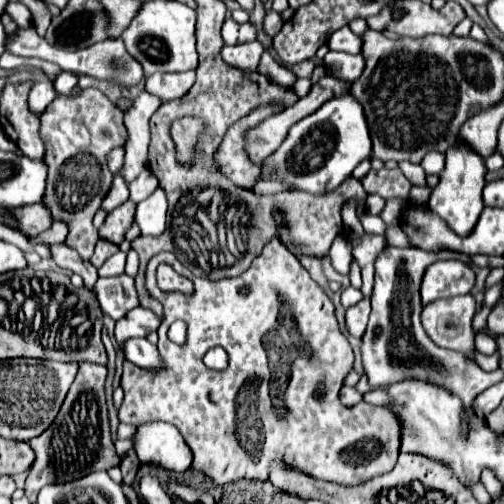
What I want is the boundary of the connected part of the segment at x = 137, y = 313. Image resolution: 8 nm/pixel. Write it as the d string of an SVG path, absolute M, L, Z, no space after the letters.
M134 308L130 310L122 320L116 322L116 342L120 346L120 350L124 350L126 340L130 338L146 338L150 332L158 330L160 320L156 318L154 312L146 310L146 308Z

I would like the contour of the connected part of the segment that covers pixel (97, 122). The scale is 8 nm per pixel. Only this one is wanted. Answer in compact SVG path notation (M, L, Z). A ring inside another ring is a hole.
M86 88L78 98L56 96L52 100L40 116L40 136L46 144L44 160L48 166L46 196L42 196L42 202L50 212L54 212L54 222L66 222L68 236L64 244L74 248L84 260L90 260L94 246L100 240L92 218L102 206L102 200L114 180L114 174L108 170L106 156L128 140L124 114L98 88Z

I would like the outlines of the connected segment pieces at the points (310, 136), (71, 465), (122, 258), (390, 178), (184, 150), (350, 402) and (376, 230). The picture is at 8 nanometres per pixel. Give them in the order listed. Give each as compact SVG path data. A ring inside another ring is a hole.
M350 92L336 96L322 104L316 112L302 118L290 128L290 134L282 146L266 158L264 176L266 180L278 180L290 184L296 190L324 194L338 188L352 170L366 158L372 156L372 140L362 112L362 104L354 100Z
M90 362L80 364L78 376L68 390L68 396L56 420L38 438L32 438L28 442L36 454L36 460L26 478L26 488L30 488L30 492L50 482L64 484L64 482L88 476L90 472L96 472L96 470L108 470L112 466L120 466L120 458L116 454L112 434L110 434L108 406L106 406L106 394L104 394L106 374L108 374L106 366L90 364ZM56 464L64 464L62 476L56 476Z
M116 252L114 256L110 256L102 268L98 270L100 276L118 276L124 272L124 262L126 262L126 254L124 252Z
M382 168L378 172L370 170L366 178L362 178L361 183L368 194L380 194L384 200L408 198L408 192L412 188L408 178L398 168Z
M180 118L174 120L170 126L170 136L176 146L176 160L182 166L192 166L194 164L194 154L196 154L196 142L198 134L204 132L206 124L202 118Z
M348 386L342 388L340 398L342 398L342 404L346 404L346 406L354 406L354 404L358 404L358 402L364 400L364 396L356 388L348 388Z
M363 212L360 216L360 222L365 233L384 235L387 225L379 216L369 215Z

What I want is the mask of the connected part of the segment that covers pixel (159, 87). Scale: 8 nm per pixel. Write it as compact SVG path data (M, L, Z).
M184 72L184 74L154 74L146 80L146 90L164 102L182 98L194 84L196 72Z

